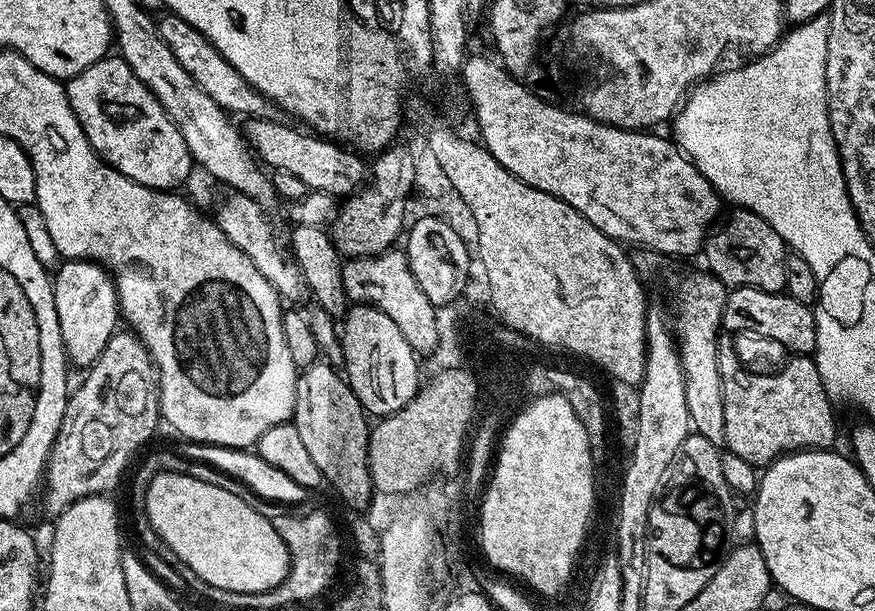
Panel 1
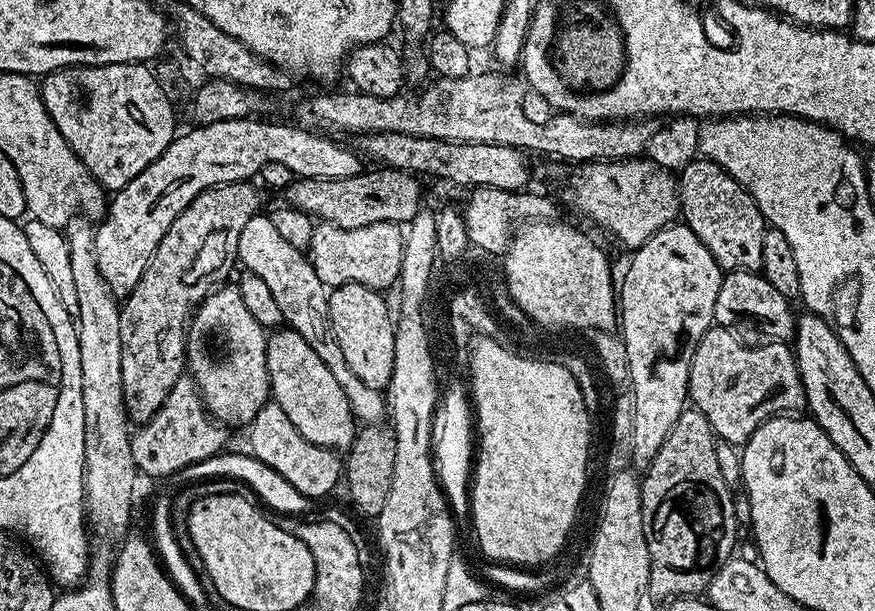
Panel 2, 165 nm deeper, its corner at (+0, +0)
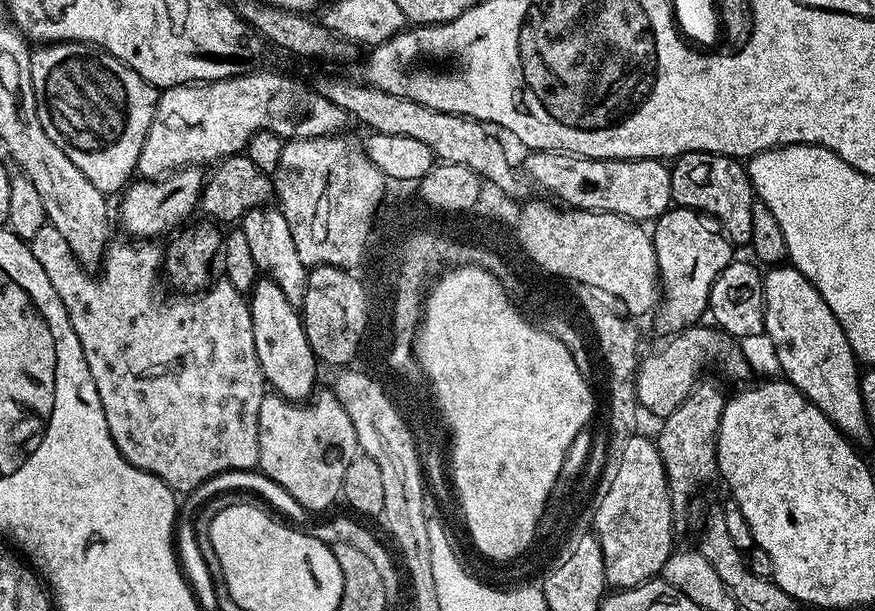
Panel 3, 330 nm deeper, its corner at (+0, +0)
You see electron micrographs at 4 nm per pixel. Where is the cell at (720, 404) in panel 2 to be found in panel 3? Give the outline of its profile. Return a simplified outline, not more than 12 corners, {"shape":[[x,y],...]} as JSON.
{"shape":[[689,326],[643,353],[639,407],[674,414],[715,360],[732,380],[747,374],[733,337]]}

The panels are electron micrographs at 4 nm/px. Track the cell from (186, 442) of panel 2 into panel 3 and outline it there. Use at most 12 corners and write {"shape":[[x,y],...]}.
{"shape":[[27,241],[114,446],[177,494],[260,463],[252,309]]}

